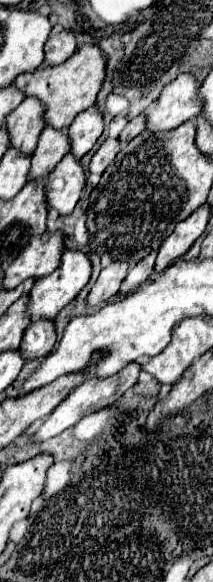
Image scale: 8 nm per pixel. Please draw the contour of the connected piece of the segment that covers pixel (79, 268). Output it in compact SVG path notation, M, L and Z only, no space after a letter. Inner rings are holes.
M64 250L62 260L60 260L60 266L52 274L48 274L44 278L38 278L34 282L30 294L28 294L26 312L28 312L30 320L50 320L52 322L60 314L60 310L66 304L70 304L78 296L78 292L88 284L90 274L92 274L92 264L90 264L90 260L86 258L84 252Z

